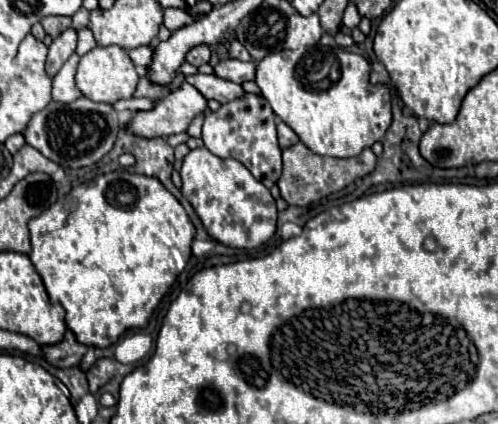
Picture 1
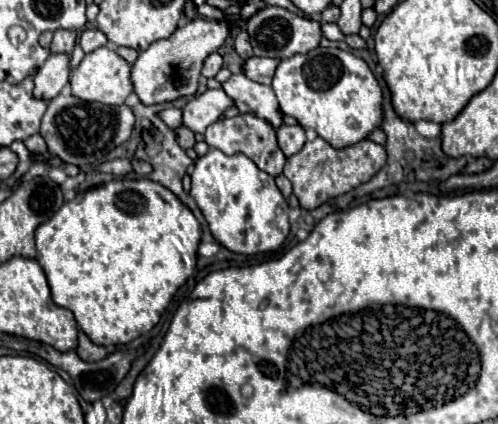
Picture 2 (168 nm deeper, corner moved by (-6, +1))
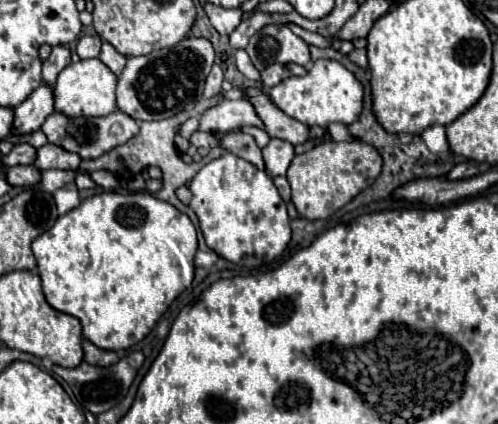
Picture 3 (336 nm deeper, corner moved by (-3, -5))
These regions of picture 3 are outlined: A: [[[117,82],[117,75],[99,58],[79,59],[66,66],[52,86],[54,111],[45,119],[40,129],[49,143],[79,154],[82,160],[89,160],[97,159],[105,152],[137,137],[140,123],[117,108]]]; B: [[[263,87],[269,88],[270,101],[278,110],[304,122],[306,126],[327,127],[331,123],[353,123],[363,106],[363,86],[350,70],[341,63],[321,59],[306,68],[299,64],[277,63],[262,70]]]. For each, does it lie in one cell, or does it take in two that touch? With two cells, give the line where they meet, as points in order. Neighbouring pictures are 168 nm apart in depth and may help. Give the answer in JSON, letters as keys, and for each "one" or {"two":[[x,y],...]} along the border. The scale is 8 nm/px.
{"A":{"two":[[117,110],[97,117],[69,117],[60,112],[53,111]]},"B":{"two":[[307,68],[304,74],[285,77],[279,83],[269,88]]}}

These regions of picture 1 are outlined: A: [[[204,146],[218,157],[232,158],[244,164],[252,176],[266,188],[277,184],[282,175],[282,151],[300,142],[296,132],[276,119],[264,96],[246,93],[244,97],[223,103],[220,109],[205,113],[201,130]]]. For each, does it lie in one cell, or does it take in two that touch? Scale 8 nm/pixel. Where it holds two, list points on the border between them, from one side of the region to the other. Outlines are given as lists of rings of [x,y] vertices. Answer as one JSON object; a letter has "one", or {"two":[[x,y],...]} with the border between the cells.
{"A":{"two":[[277,119],[276,137],[282,149]]}}

